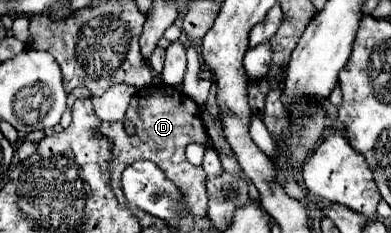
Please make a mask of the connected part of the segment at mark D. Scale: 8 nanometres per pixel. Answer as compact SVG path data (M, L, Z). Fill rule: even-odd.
M155 85L155 87L139 89L131 97L131 105L125 113L125 121L113 121L109 123L109 127L103 127L105 123L101 123L99 127L99 131L111 141L113 159L107 163L107 169L111 173L109 183L115 197L119 199L121 171L133 161L147 159L147 161L153 161L167 175L167 179L171 179L177 185L177 189L183 193L185 209L195 217L205 217L207 215L207 191L205 191L207 175L203 167L193 167L185 157L185 147L189 143L199 143L201 147L207 147L207 129L203 127L203 121L201 121L201 107L185 93L177 91L175 87ZM125 121L133 123L135 127L133 135L125 131Z

